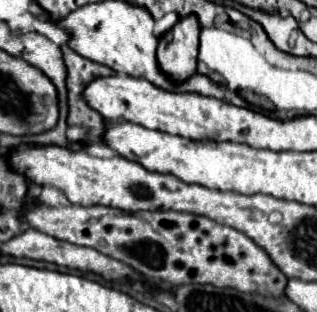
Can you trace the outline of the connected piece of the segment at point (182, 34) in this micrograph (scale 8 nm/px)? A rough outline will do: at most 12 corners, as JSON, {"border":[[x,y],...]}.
{"border":[[181,18],[159,38],[157,62],[175,84],[197,68],[199,22]]}

